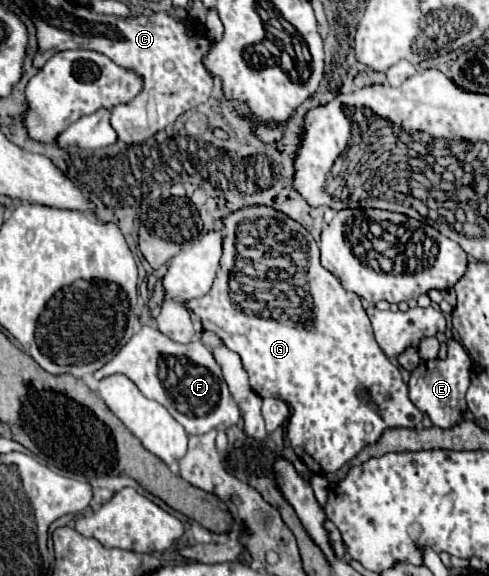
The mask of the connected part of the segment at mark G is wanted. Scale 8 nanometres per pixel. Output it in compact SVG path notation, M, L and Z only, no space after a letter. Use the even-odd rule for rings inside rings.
M246 207L246 209L240 209L240 213L236 213L232 217L228 215L224 221L226 221L228 231L224 237L224 255L222 255L222 265L218 269L216 281L214 281L212 289L202 299L186 301L186 307L198 319L202 319L204 327L218 333L218 337L224 341L224 345L228 349L236 351L242 357L244 369L248 371L248 377L250 377L250 387L260 397L272 395L272 397L280 397L282 401L288 403L288 407L290 407L288 439L290 439L296 455L308 465L308 469L312 473L322 473L322 475L332 473L332 471L340 469L346 461L350 461L362 447L366 447L368 443L374 443L386 427L420 427L420 421L422 421L420 409L410 401L408 387L402 381L398 367L378 347L372 327L370 327L370 319L364 313L364 307L360 303L360 297L356 293L348 293L342 287L342 283L320 265L320 249L318 249L318 243L314 241L314 237L302 225L298 225L294 219L274 211L270 207Z

